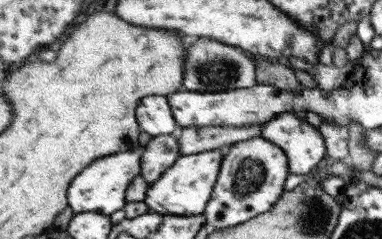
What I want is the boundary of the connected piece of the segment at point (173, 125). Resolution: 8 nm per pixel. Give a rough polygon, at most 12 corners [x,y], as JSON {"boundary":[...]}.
{"boundary":[[147,95],[138,128],[152,137],[179,131],[167,97]]}

